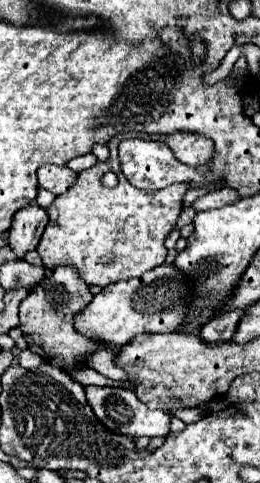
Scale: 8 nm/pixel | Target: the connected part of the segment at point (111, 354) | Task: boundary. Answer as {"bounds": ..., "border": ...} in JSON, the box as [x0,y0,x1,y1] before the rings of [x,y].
{"bounds":[87,348,129,382],"border":[[[105,348],[101,352],[93,352],[91,360],[87,362],[91,368],[95,368],[99,374],[115,380],[115,382],[121,382],[121,380],[129,380],[129,374],[115,364],[115,358],[117,358],[117,352],[119,348]]]}

